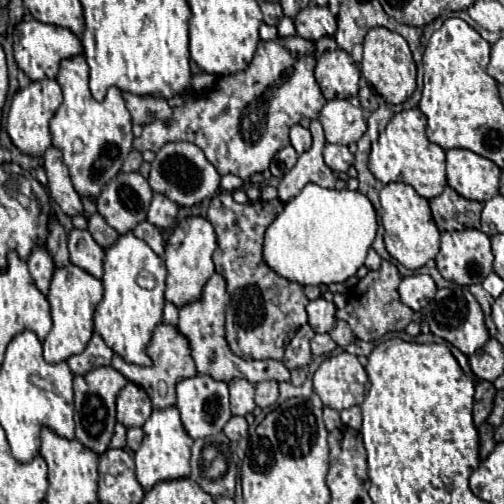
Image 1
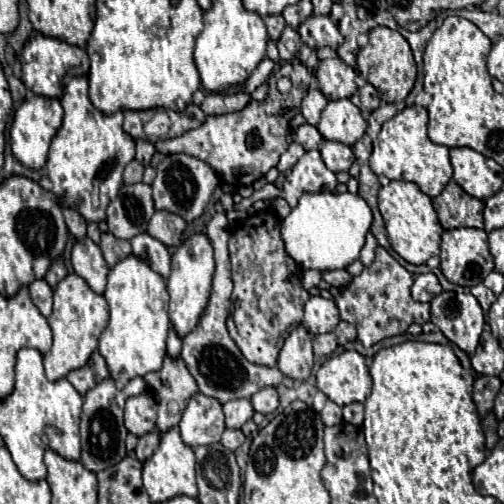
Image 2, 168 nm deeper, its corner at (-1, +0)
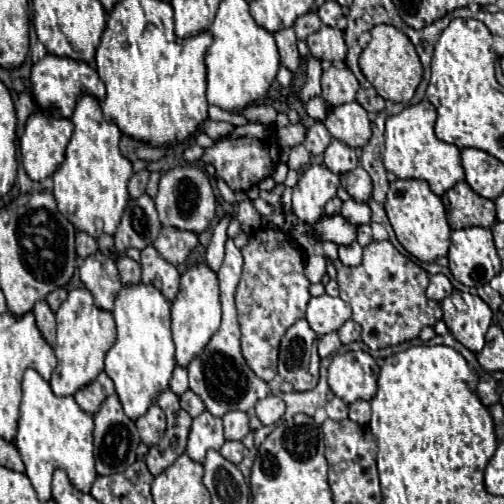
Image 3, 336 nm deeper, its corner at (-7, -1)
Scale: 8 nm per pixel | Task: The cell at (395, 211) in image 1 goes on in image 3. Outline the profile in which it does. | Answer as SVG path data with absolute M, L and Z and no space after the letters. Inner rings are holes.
M396 179L386 197L386 213L392 223L392 229L402 243L402 247L416 257L418 261L432 263L438 257L444 257L450 247L450 225L446 221L446 211L442 199L432 193L426 181L422 179Z

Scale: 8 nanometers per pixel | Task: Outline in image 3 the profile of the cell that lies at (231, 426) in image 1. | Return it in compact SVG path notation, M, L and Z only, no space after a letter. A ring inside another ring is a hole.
M224 443L224 447L220 449L220 455L224 457L224 459L228 459L230 463L234 463L234 465L238 465L240 461L242 461L242 457L244 457L244 445L242 443Z

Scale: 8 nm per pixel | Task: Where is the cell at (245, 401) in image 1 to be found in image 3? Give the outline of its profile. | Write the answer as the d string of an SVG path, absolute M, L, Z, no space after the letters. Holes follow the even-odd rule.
M232 411L232 413L224 415L222 423L224 423L226 441L242 441L246 437L246 433L250 431L248 415L242 411Z

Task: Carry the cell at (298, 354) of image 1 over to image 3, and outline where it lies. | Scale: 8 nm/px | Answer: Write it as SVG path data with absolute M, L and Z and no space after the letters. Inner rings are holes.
M298 319L288 327L280 341L278 375L292 383L294 391L310 391L318 383L318 335L310 329L306 319Z

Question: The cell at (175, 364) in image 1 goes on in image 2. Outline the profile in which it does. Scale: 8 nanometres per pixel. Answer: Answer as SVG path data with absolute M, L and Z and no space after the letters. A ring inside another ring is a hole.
M180 356L164 358L164 366L158 372L148 372L144 376L148 390L152 390L158 402L158 430L166 430L178 426L182 410L190 394L198 392L194 376L188 372L184 360Z

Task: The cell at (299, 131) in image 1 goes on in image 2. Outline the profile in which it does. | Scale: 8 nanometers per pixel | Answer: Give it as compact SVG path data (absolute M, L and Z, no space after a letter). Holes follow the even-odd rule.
M302 124L302 126L298 126L296 132L294 132L294 142L298 142L304 150L314 150L314 148L320 146L322 134L316 130L316 126Z

